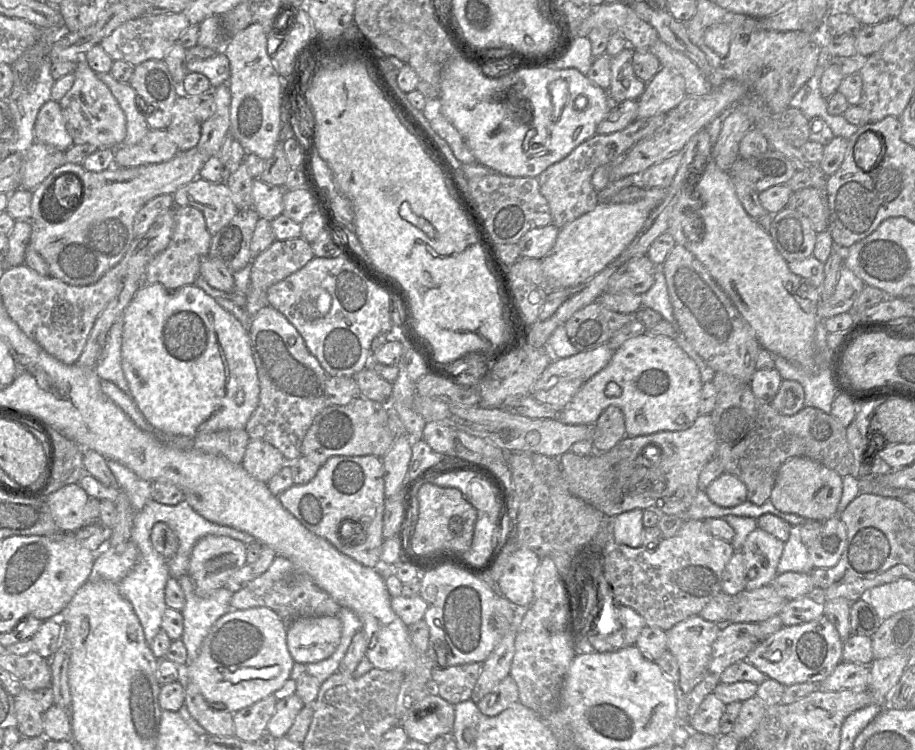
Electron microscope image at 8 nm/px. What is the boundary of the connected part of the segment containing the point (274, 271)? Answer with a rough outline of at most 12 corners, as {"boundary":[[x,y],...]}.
{"boundary":[[302,237],[276,240],[252,260],[245,311],[268,305],[267,290],[314,258]]}

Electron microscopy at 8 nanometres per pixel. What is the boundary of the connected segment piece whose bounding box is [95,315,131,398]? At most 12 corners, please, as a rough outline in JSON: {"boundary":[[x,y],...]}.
{"boundary":[[123,315],[112,324],[95,366],[100,380],[131,398],[121,364]]}

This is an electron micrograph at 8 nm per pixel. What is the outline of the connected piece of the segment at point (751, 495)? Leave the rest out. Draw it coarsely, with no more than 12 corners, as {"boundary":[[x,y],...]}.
{"boundary":[[721,371],[715,457],[770,500],[780,466],[810,458],[841,477],[846,427],[805,406],[782,415]]}

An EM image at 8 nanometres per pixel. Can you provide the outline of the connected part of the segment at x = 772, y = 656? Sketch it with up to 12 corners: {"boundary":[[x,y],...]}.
{"boundary":[[826,616],[783,626],[747,661],[784,686],[820,683],[844,641]]}

